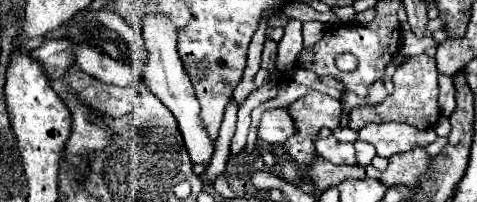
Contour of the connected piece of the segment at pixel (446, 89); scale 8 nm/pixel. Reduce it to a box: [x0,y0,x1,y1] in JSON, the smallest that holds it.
[438,75,454,117]

